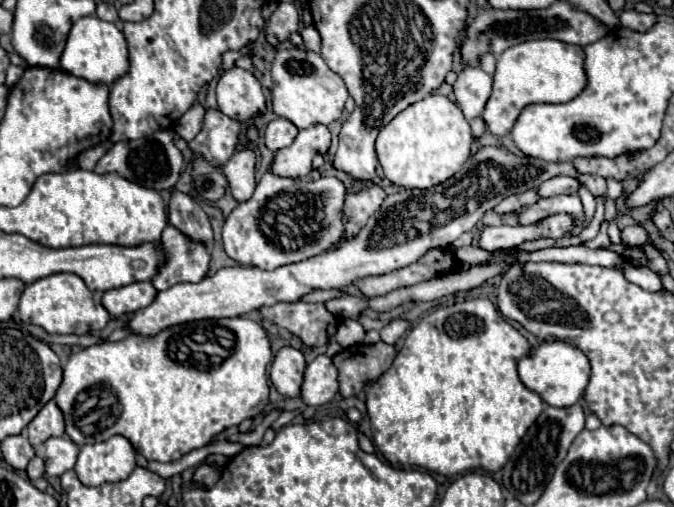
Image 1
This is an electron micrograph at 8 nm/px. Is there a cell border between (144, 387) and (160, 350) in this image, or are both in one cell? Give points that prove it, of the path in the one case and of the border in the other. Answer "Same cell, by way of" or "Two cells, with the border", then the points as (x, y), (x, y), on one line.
Same cell, by way of (141, 384)

